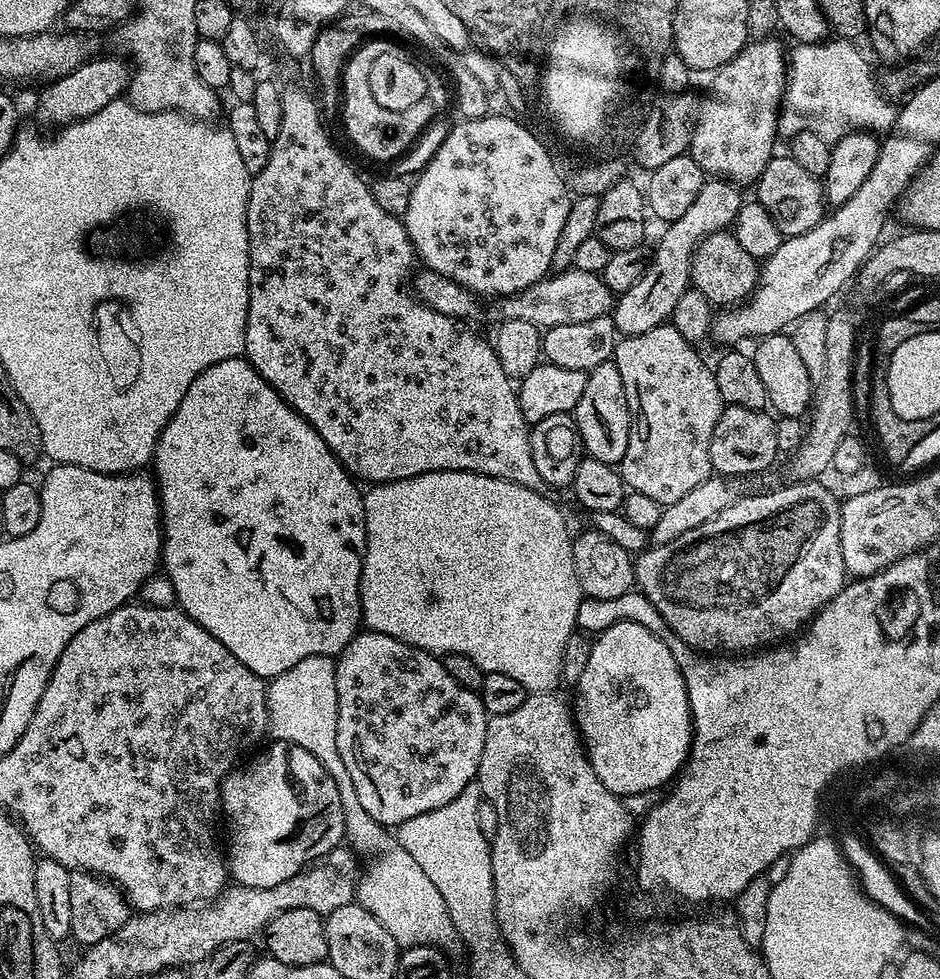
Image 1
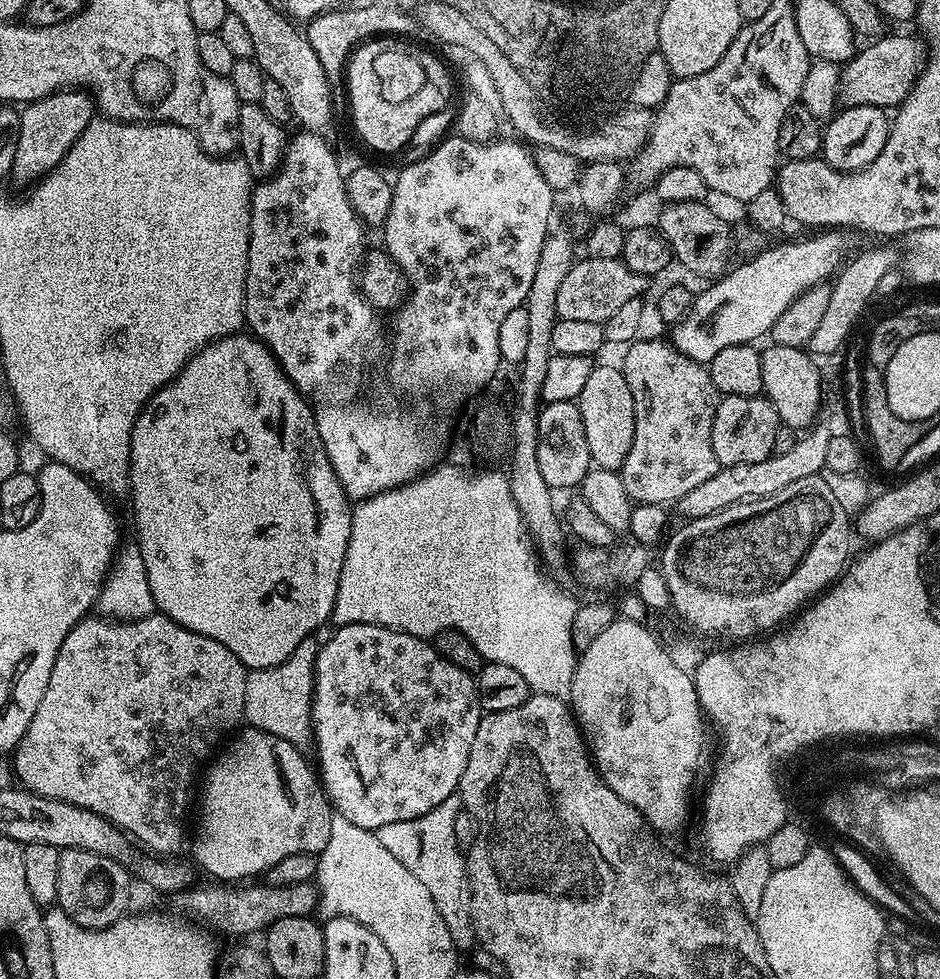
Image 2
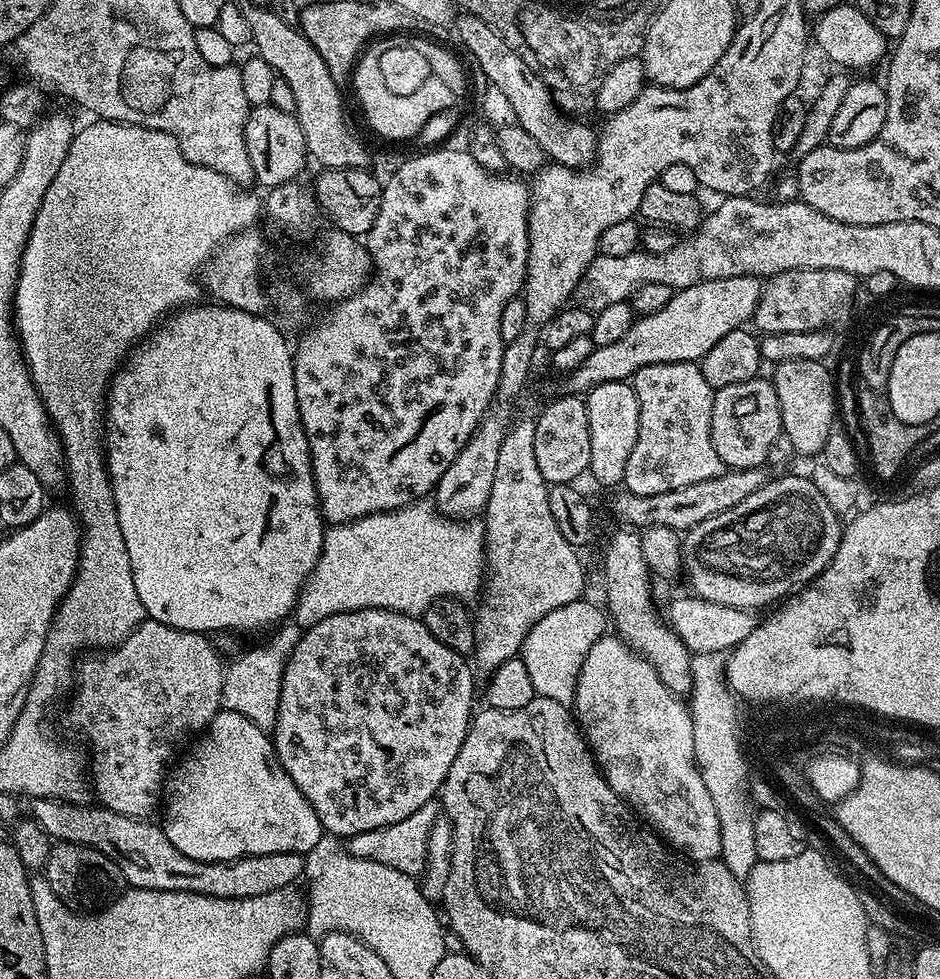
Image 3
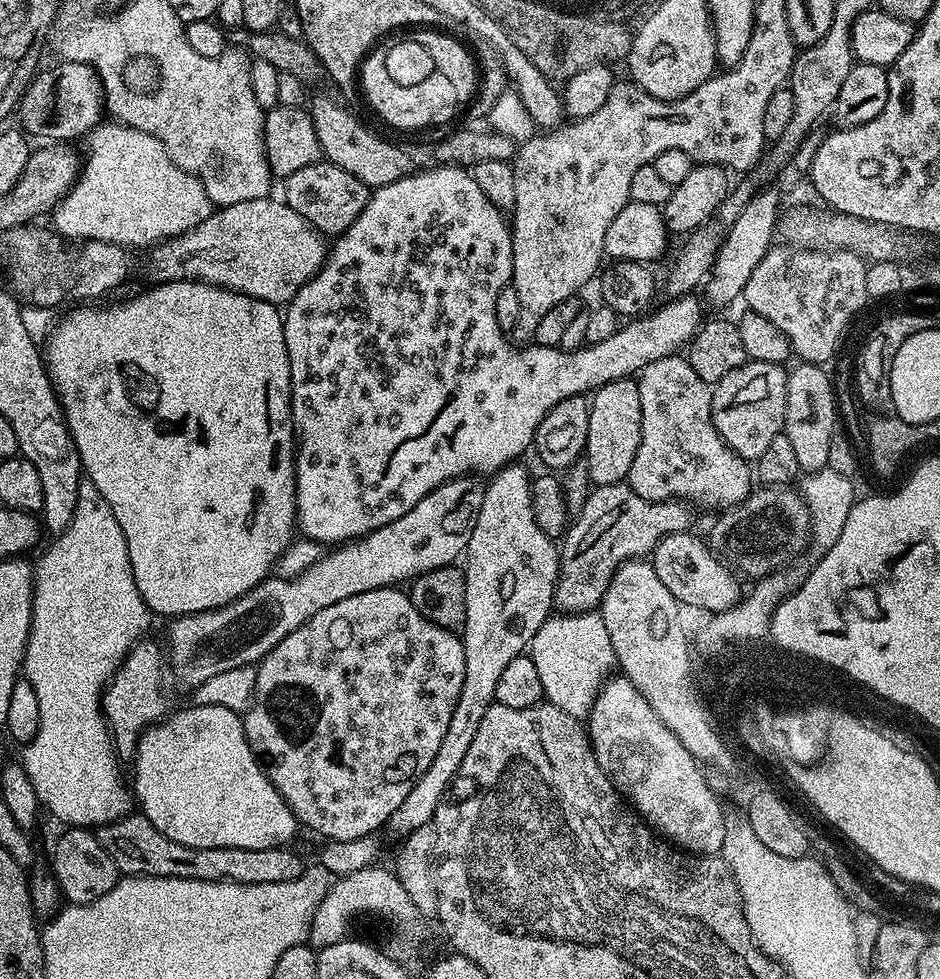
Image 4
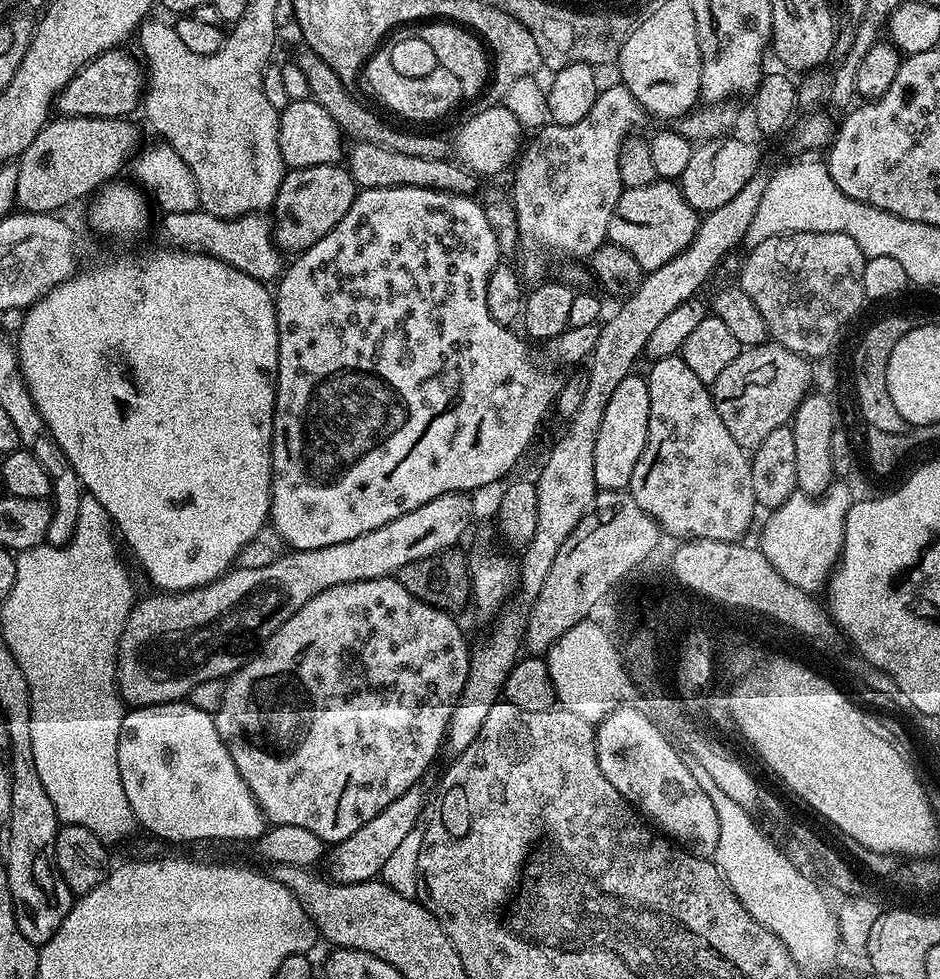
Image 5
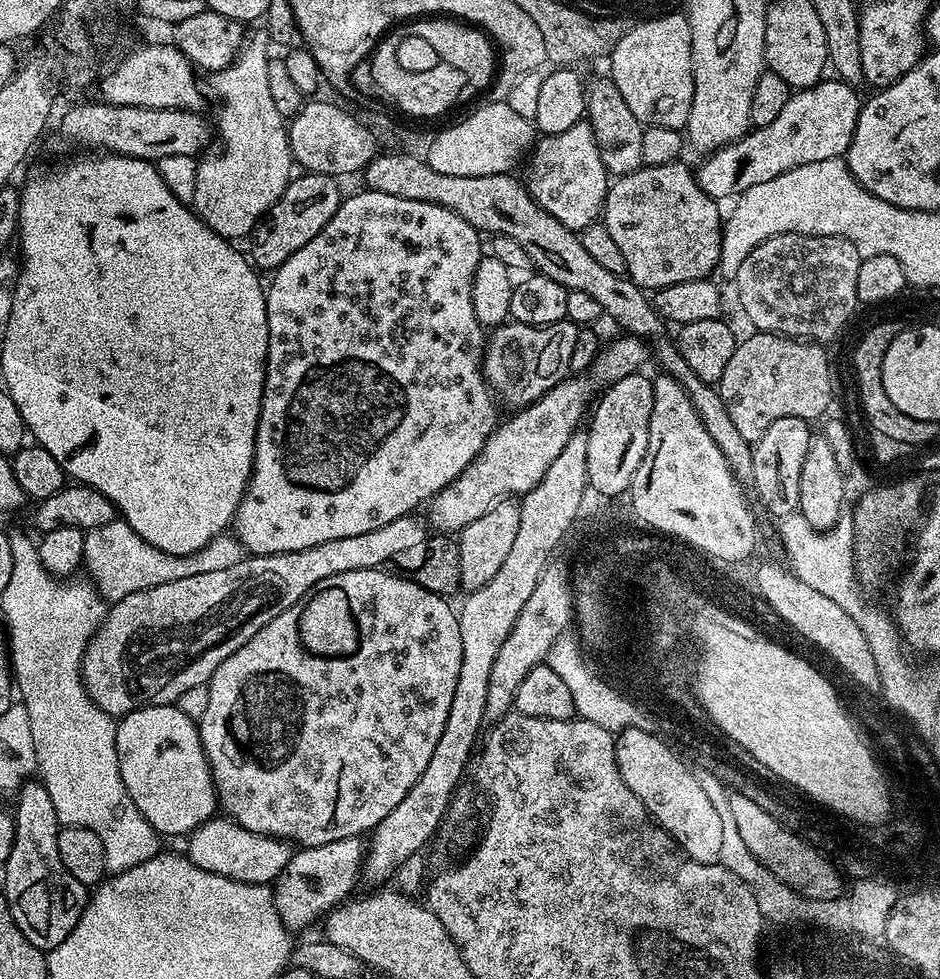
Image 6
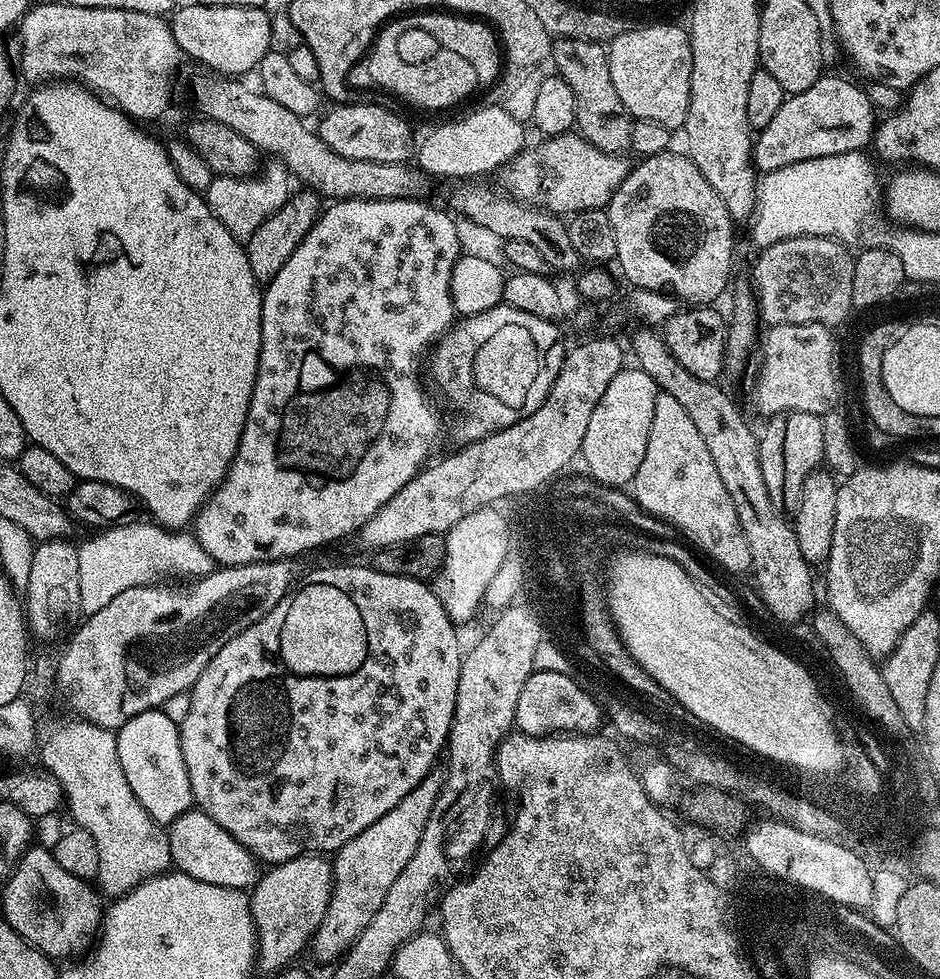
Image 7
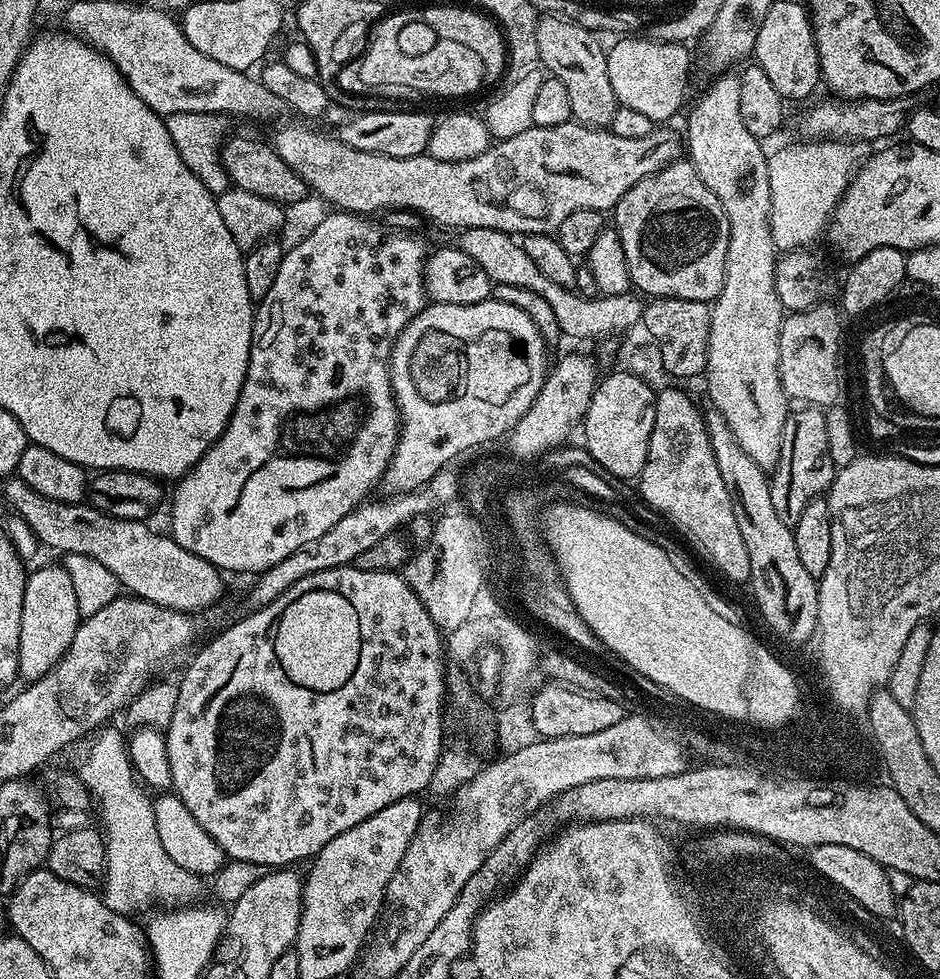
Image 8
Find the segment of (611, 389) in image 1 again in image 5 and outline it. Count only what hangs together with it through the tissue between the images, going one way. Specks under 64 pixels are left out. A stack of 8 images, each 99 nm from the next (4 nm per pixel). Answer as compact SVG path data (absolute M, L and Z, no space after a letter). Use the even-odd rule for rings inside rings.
M629 374L618 382L610 402L606 402L606 414L602 414L602 430L598 430L598 442L594 446L594 482L597 489L618 491L627 489L630 478L634 474L634 466L638 466L638 458L642 458L642 450L648 437L650 422L650 390L648 381L643 375Z

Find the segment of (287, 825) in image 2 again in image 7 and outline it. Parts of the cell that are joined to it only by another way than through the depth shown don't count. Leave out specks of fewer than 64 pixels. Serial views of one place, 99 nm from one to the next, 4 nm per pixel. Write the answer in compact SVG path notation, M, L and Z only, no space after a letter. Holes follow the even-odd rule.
M163 710L134 714L116 732L116 745L122 774L126 774L134 798L142 802L142 810L150 814L155 824L169 826L193 807L190 774L186 774L186 762L182 762L180 725L170 722Z

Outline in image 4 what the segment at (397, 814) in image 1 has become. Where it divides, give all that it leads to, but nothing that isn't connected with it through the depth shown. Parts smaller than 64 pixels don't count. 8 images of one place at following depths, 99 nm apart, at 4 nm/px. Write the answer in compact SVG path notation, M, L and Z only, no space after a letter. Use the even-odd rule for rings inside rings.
M393 586L354 594L353 597L344 598L342 602L334 602L334 606L326 606L326 610L318 610L318 614L314 614L314 618L310 618L302 626L298 626L298 630L286 634L286 638L282 638L282 642L278 642L278 646L274 646L274 650L267 652L256 668L256 685L254 686L252 703L248 705L242 716L246 738L253 750L256 751L256 755L266 765L267 774L271 778L273 786L278 790L278 794L282 794L282 798L288 803L290 810L295 814L297 821L303 827L305 824L306 827L313 828L318 835L324 836L323 838L328 840L353 840L354 838L371 836L379 833L380 827L383 829L387 825L388 819L394 814L394 810L398 810L398 806L402 806L402 802L406 802L406 794L410 794L410 790L422 778L422 774L428 769L430 762L434 762L434 756L438 754L438 748L442 746L442 738L446 735L446 728L450 726L450 716L454 714L454 706L458 702L458 694L462 694L462 678L466 678L466 654L464 653L463 639L455 631L428 621L415 608L409 593L404 590L399 592L400 590L399 587Z

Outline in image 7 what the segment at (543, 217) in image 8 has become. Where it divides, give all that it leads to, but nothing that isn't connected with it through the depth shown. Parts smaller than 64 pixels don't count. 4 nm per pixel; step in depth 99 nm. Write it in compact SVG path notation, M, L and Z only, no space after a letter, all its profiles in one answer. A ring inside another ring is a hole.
M204 74L192 80L192 100L201 117L222 122L230 130L238 130L261 153L269 152L269 157L278 158L293 177L301 180L301 185L320 193L324 198L336 200L402 200L417 195L421 173L407 163L379 164L374 161L354 161L340 157L320 141L319 135L307 128L301 117L290 114L284 106L274 102L274 98L259 90L247 88L240 78L229 78L219 74ZM579 134L550 136L541 139L539 142L541 144L537 148L528 146L517 153L511 161L499 169L498 176L504 183L502 185L503 191L512 199L539 206L546 212L571 214L587 208L604 208L612 201L612 195L618 190L618 186L622 186L622 182L630 171L630 164L624 161L623 155L598 150L598 146L594 146Z

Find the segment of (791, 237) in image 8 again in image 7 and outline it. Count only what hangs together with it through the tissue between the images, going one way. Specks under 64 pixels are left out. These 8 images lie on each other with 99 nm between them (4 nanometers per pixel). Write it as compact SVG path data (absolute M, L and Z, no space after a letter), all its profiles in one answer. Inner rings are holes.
M863 151L830 154L826 158L810 158L806 162L782 166L782 170L763 173L758 180L756 207L752 209L750 217L755 247L765 248L791 236L830 236L841 244L857 244L860 250L882 247L898 254L898 238L888 238L886 234L893 225L882 211L882 184L876 181L874 173L868 172L868 160L864 155Z

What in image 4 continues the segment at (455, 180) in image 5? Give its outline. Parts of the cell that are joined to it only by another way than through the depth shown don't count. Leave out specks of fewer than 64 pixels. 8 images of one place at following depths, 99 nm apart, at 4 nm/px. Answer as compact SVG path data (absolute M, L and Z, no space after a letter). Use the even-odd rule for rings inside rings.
M316 96L313 100L311 97L310 111L323 159L346 170L346 174L354 174L354 178L358 178L358 182L362 182L370 190L390 186L390 182L398 182L412 175L414 165L411 154L406 149L383 140L366 125L359 124L354 117L348 116L347 110L338 101L331 100L328 96Z

